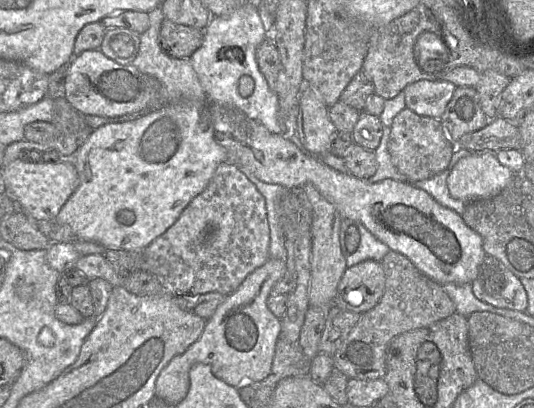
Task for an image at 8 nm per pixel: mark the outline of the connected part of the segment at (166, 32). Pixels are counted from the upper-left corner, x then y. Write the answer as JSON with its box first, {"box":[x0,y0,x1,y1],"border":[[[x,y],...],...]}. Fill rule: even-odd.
{"box":[160,18,204,59],"border":[[[164,18],[160,27],[160,45],[169,56],[189,59],[203,43],[204,31]]]}

